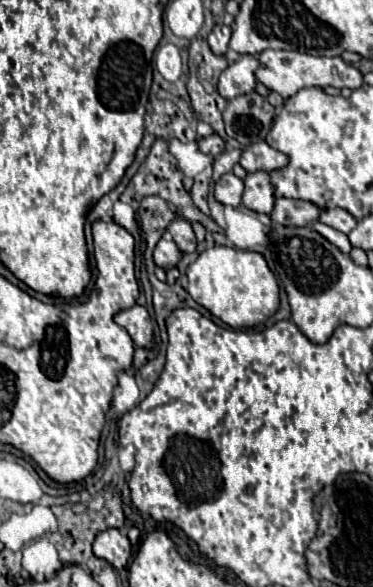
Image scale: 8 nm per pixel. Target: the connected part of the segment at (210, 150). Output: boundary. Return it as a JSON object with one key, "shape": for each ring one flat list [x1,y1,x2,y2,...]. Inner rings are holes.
{"shape":[[211,134,211,136,207,136,207,138,201,138,199,140,199,150,203,150,205,154,209,154,209,156,217,156,217,154,221,154,223,150,225,150,225,142,223,142,223,138,221,136,217,136,217,134]]}

